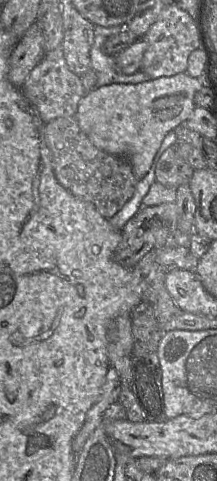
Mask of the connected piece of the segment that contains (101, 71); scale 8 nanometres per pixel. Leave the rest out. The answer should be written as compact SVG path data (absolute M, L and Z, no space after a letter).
M127 24L113 27L95 25L95 37L90 50L90 59L91 68L95 71L97 77L96 88L113 83L137 84L150 80L150 77L141 70L130 75L119 72L116 68L114 56L109 56L104 52L106 39L123 29L127 29Z

